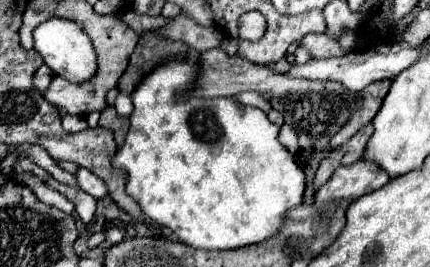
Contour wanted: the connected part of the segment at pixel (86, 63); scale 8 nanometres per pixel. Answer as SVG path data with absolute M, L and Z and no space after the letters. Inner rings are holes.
M51 18L51 20L47 20L35 28L33 38L35 38L35 50L43 56L45 64L57 76L61 76L69 82L87 82L97 72L95 48L77 22L71 22L65 18Z

